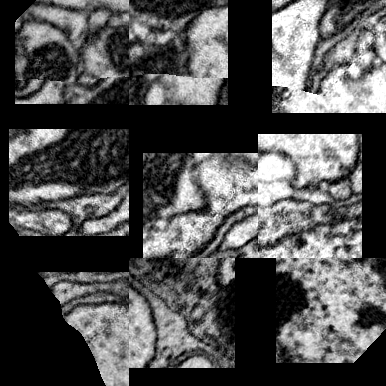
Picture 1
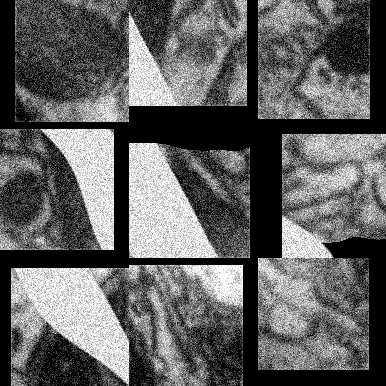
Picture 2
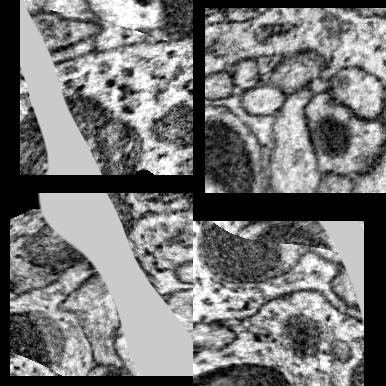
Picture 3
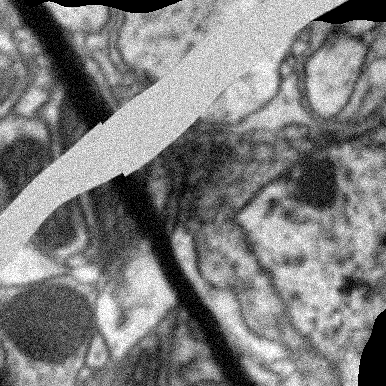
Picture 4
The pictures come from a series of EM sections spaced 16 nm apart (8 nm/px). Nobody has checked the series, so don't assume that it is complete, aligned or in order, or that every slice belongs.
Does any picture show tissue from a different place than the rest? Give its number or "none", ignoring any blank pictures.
3

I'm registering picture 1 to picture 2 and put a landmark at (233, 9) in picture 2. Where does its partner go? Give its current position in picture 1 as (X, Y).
(244, 219)

